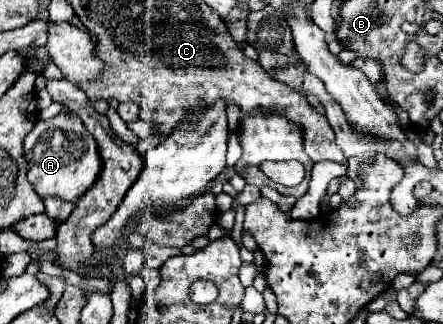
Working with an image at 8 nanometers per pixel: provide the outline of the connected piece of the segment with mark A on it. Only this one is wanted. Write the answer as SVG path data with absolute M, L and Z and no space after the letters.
M66 111L34 125L24 139L24 157L28 163L28 181L42 199L56 197L60 201L76 201L96 181L102 169L94 137L78 117L70 117Z

